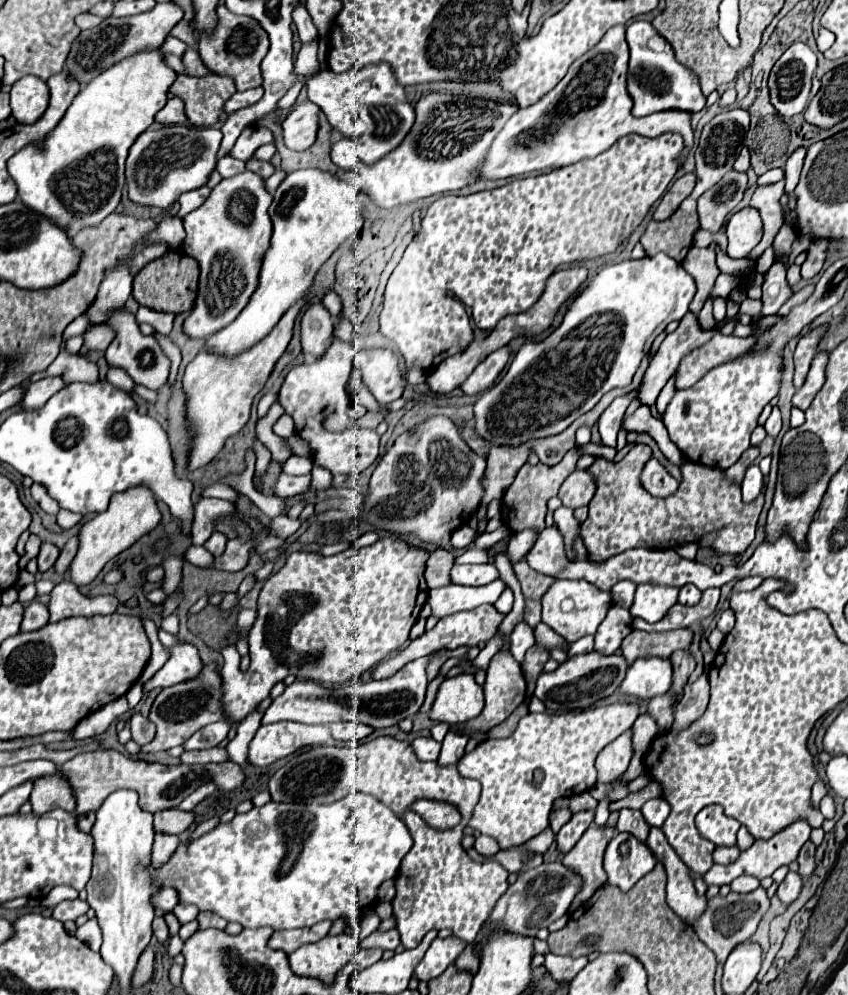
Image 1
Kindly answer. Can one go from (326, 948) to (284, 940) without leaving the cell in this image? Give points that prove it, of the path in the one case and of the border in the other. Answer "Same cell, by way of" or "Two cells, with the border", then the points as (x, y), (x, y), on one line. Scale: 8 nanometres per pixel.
Two cells, with the border (288, 954), (293, 953), (293, 951), (296, 951), (305, 943), (320, 941), (329, 934)

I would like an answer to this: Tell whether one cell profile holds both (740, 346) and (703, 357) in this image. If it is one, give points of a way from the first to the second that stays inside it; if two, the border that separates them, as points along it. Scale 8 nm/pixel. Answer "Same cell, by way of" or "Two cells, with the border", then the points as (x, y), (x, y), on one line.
Same cell, by way of (703, 359)

